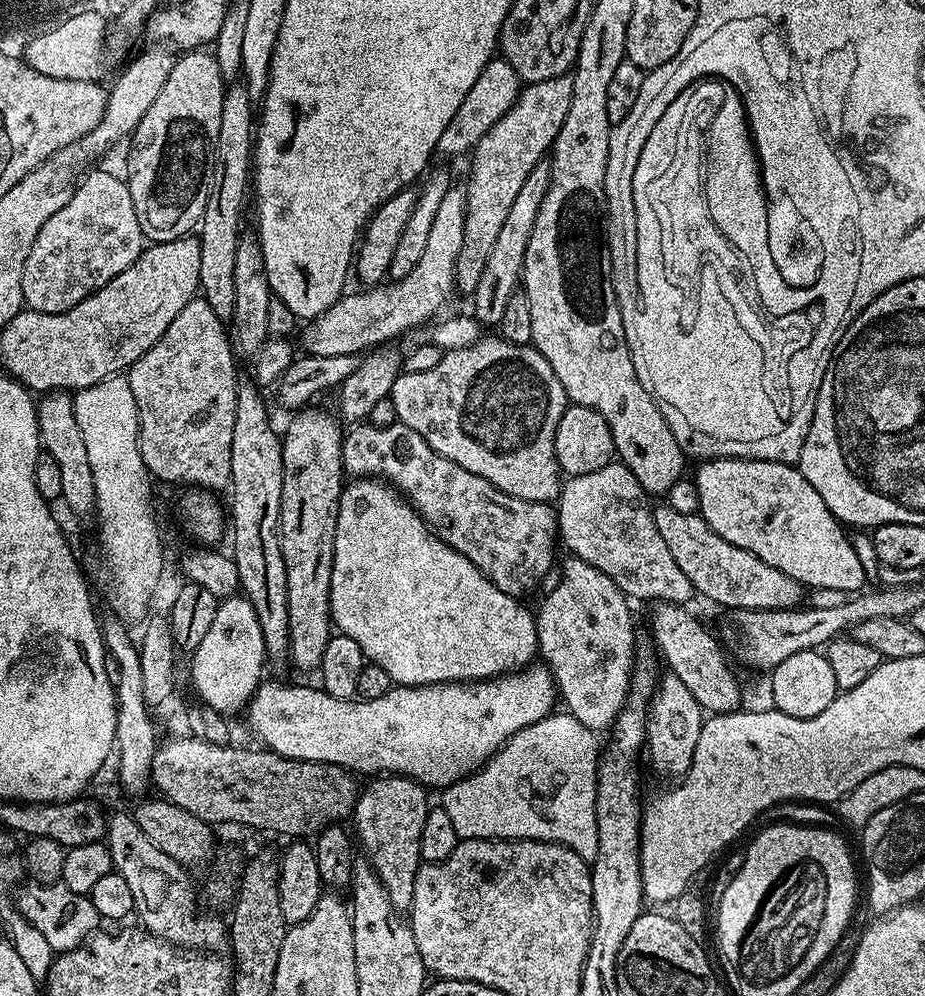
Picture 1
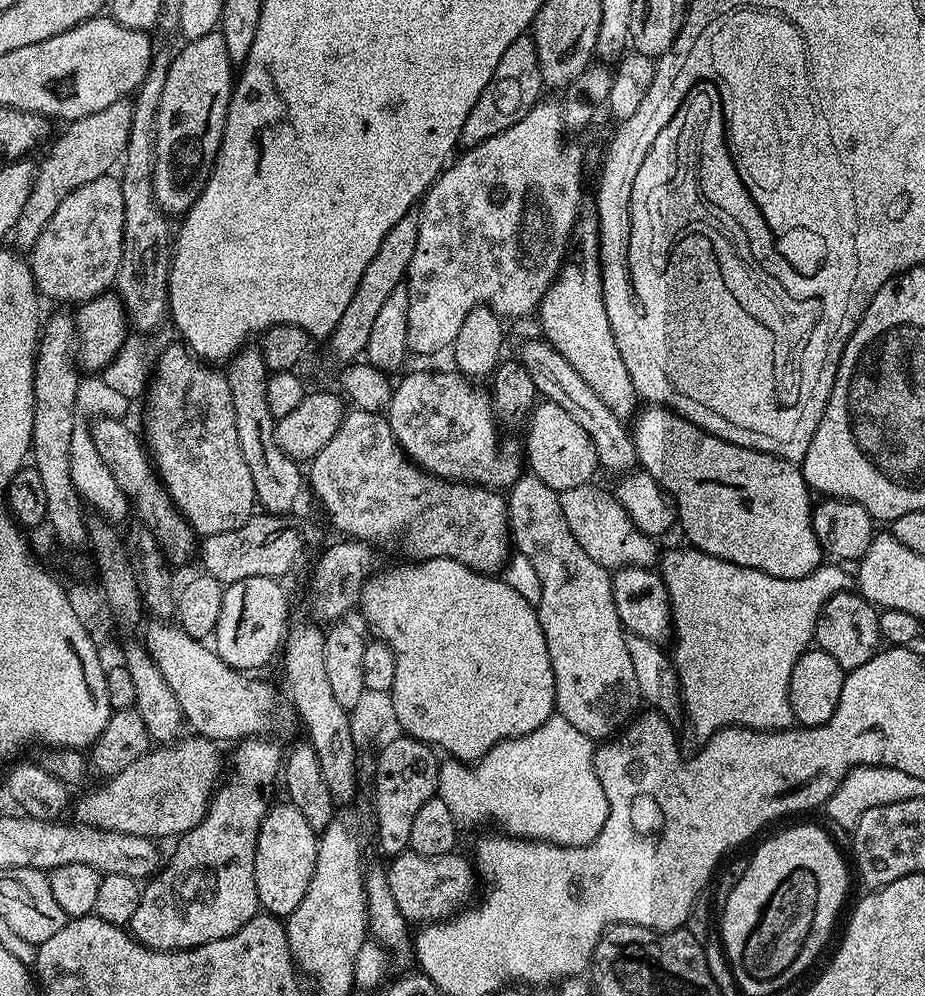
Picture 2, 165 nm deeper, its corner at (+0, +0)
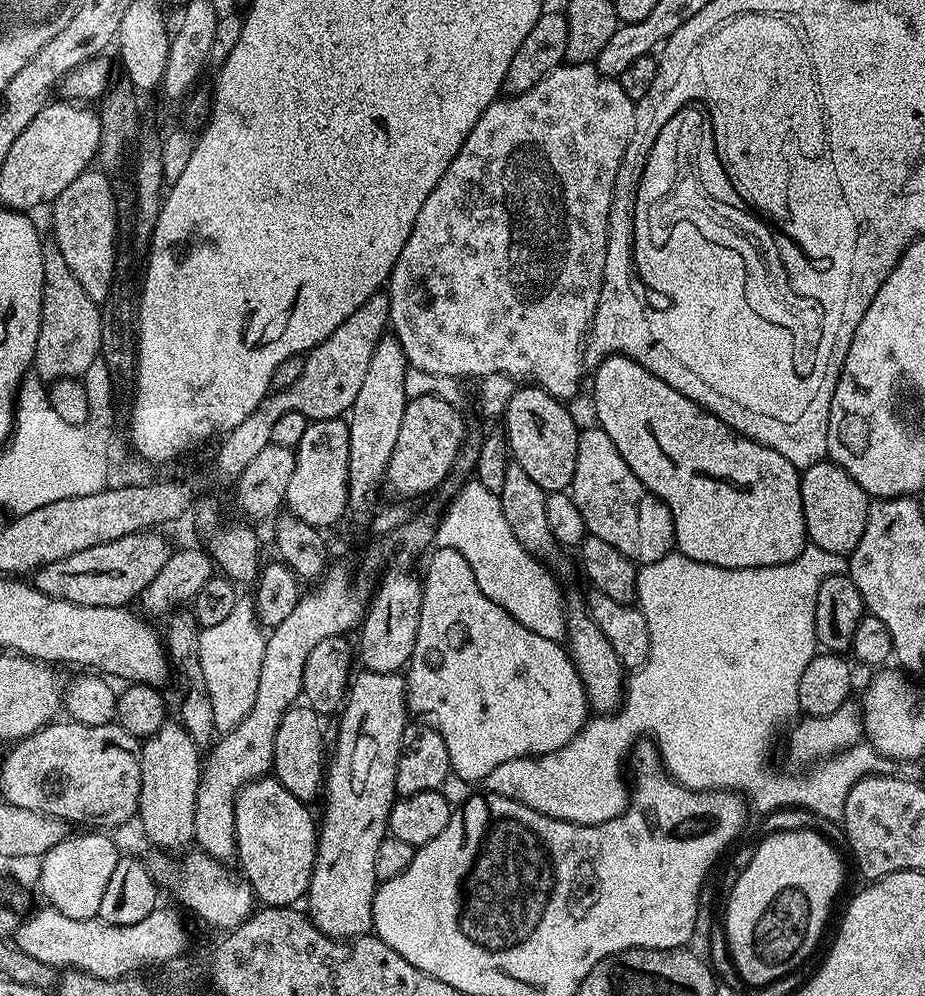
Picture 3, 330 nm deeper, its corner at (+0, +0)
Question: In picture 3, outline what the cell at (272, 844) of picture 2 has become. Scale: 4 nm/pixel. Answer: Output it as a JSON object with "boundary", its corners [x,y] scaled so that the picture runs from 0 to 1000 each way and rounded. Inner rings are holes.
{"boundary":[[[297,781],[275,783],[255,799],[253,829],[258,874],[282,909],[310,912],[323,909],[333,899],[344,842],[344,827],[337,824],[333,811]]]}

